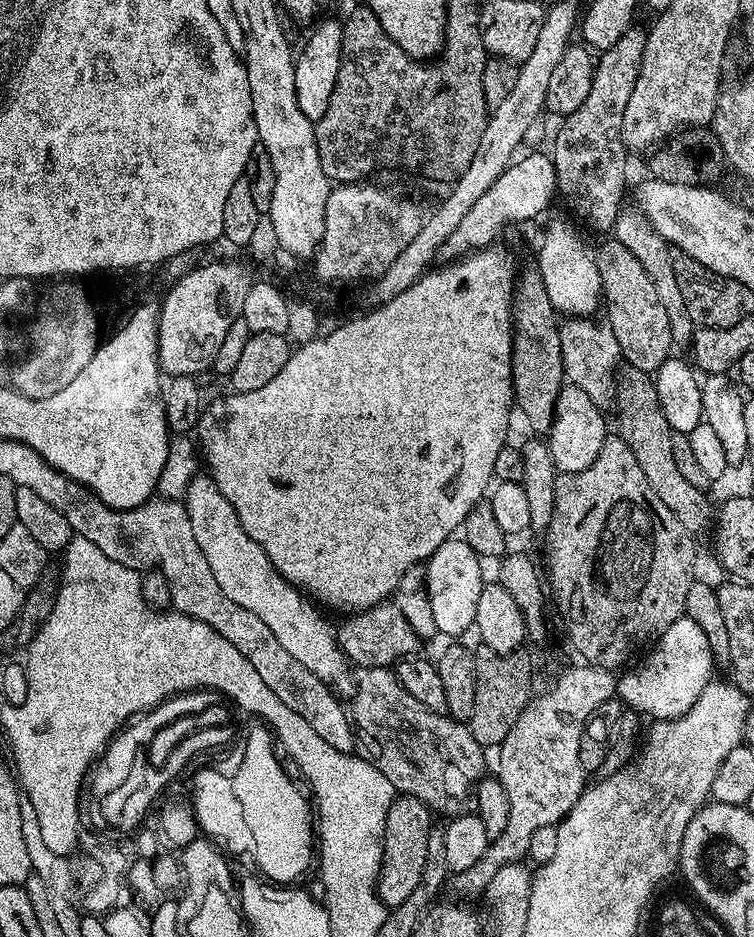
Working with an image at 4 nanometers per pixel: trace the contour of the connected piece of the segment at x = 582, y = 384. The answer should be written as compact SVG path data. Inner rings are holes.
M572 322L572 324L560 332L562 342L562 366L564 367L564 379L567 383L578 386L590 394L594 406L602 410L617 403L618 373L622 368L622 357L618 338L614 338L612 329L607 323L590 324L586 322Z

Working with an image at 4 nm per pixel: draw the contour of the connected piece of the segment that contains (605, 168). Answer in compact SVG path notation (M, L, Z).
M627 34L610 46L610 50L599 53L590 94L586 94L578 110L559 121L560 129L550 150L559 195L564 195L572 203L578 215L589 216L596 224L604 224L608 219L609 223L613 219L622 192L626 153L622 118L626 118L626 102L630 102L644 53L643 39L631 38Z

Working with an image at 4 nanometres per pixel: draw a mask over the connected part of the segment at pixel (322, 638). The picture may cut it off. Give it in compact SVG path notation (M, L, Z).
M197 474L193 477L182 501L185 514L188 515L187 531L194 534L194 542L198 542L198 550L202 550L218 586L222 586L222 594L226 594L226 598L230 598L230 602L234 602L242 610L246 610L252 616L257 616L266 626L266 630L270 630L270 634L278 642L278 646L282 646L282 650L286 650L286 654L290 654L290 658L294 658L299 667L310 670L310 674L314 674L322 683L329 686L344 684L347 680L349 683L348 668L350 668L350 664L343 649L337 644L337 633L332 628L328 629L327 622L316 613L316 608L310 601L303 600L303 598L308 598L302 595L301 589L297 588L295 584L291 584L274 566L274 562L270 562L264 547L258 542L254 542L254 538L250 538L250 534L246 534L234 506L230 506L230 502L226 502L226 498L218 490L211 475Z

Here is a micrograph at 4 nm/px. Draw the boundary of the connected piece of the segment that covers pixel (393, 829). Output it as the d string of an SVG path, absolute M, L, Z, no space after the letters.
M403 794L397 795L390 806L390 814L386 814L384 853L380 859L380 872L376 875L376 895L385 909L391 910L406 902L414 886L418 886L418 878L422 878L430 838L434 834L431 815L433 816L433 813L427 804Z

